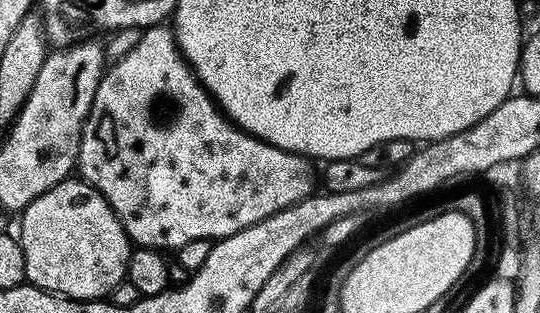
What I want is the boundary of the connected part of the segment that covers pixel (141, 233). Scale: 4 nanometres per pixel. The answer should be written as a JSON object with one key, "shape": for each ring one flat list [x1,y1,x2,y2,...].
{"shape":[[157,26,143,29,134,50,130,50,128,54,115,61,100,80,98,90,94,94,94,102,90,106,88,117,84,123,84,133,80,139,78,172,93,188,97,188,103,194,108,205,114,210,114,214,122,222,124,233,133,245,157,250,169,250,168,248,179,250,196,239,218,241,223,236,229,236,238,230,249,228,266,218,270,218,275,212,286,210,292,204,297,204,299,200,307,200,314,192,312,183,315,180,317,183,318,180,317,173,316,176,312,173,312,164,313,161,307,156,300,156,296,152,275,148,273,144,267,144,266,141,259,140,257,136,252,136,237,128,224,115,223,111,216,107,216,101,208,95,208,92,200,84,200,79,196,77,195,72,192,71,176,44,173,29,168,26]]}

